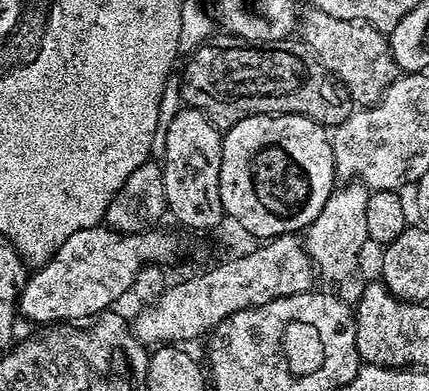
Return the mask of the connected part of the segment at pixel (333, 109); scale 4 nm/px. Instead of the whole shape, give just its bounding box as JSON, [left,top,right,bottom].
[179,34,351,130]

